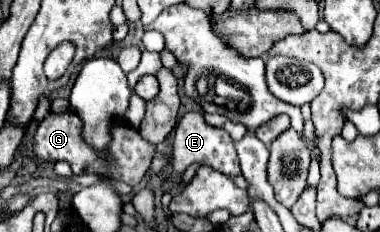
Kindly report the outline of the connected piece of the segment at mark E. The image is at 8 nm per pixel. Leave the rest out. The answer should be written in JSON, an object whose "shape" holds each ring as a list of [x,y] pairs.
{"shape":[[[188,112],[180,118],[176,130],[174,130],[174,150],[172,150],[172,166],[174,174],[182,174],[190,164],[206,164],[212,166],[228,176],[240,176],[240,164],[238,164],[238,154],[234,148],[234,140],[222,130],[208,126],[202,118],[200,112]]]}

